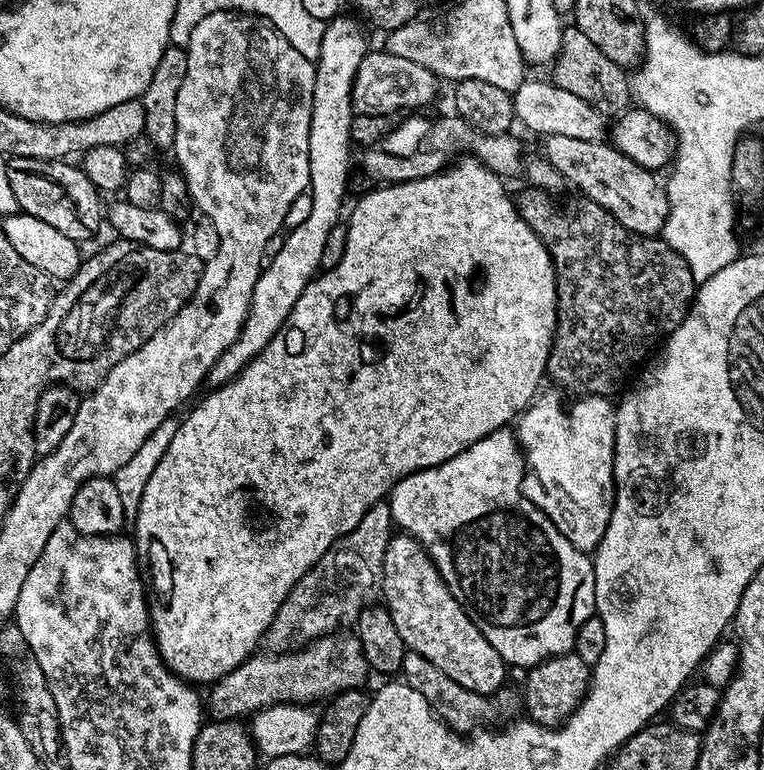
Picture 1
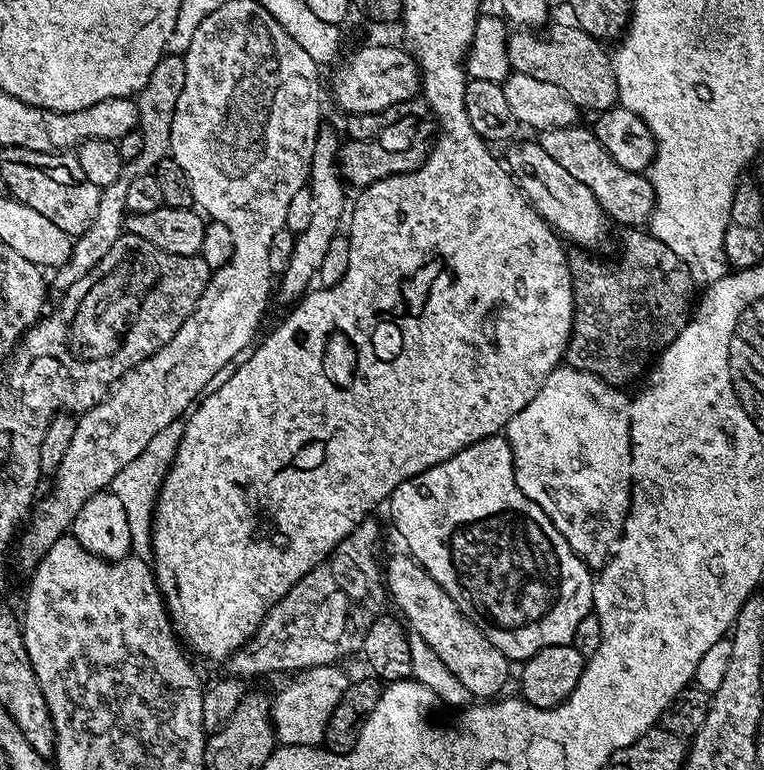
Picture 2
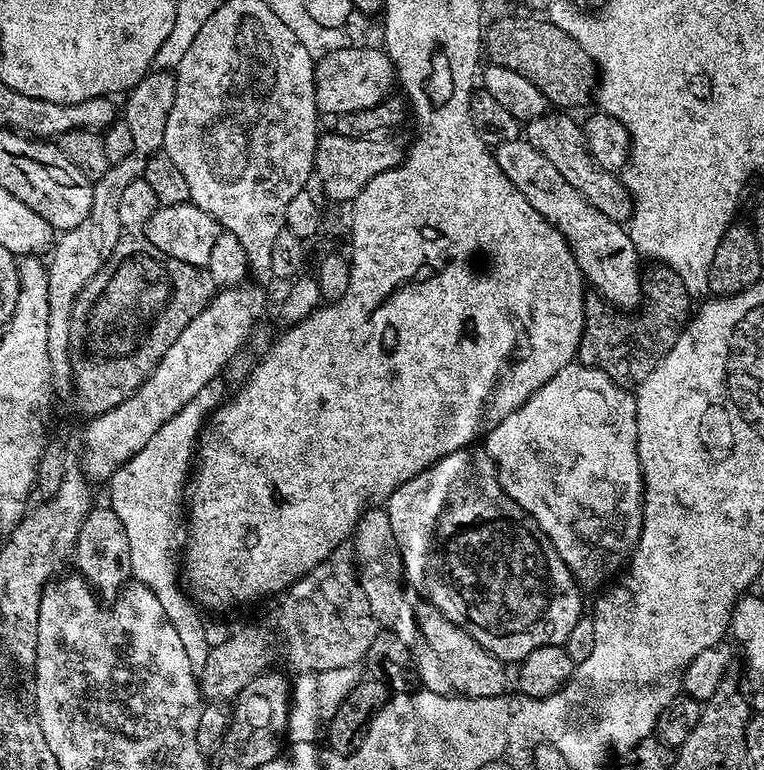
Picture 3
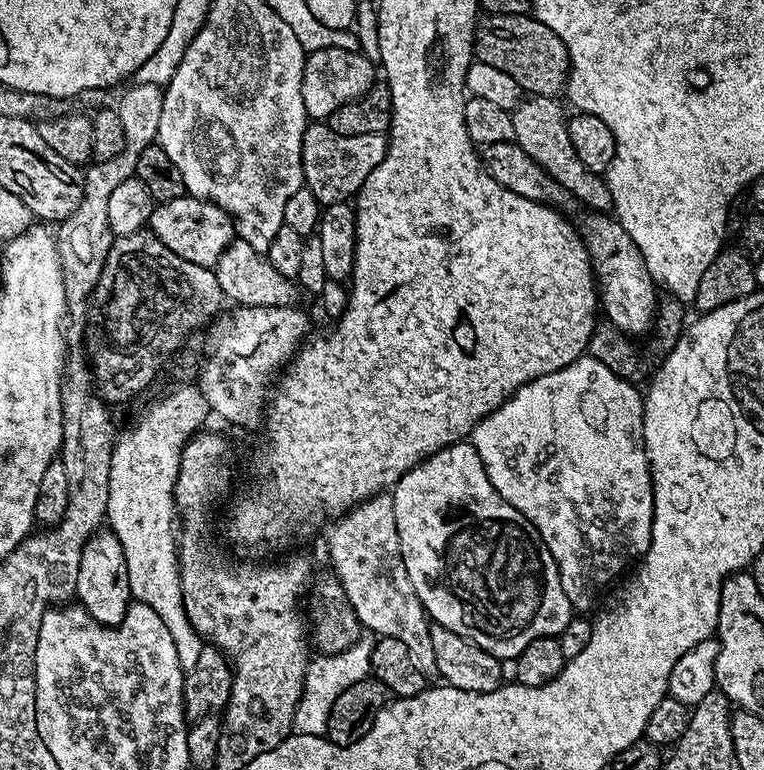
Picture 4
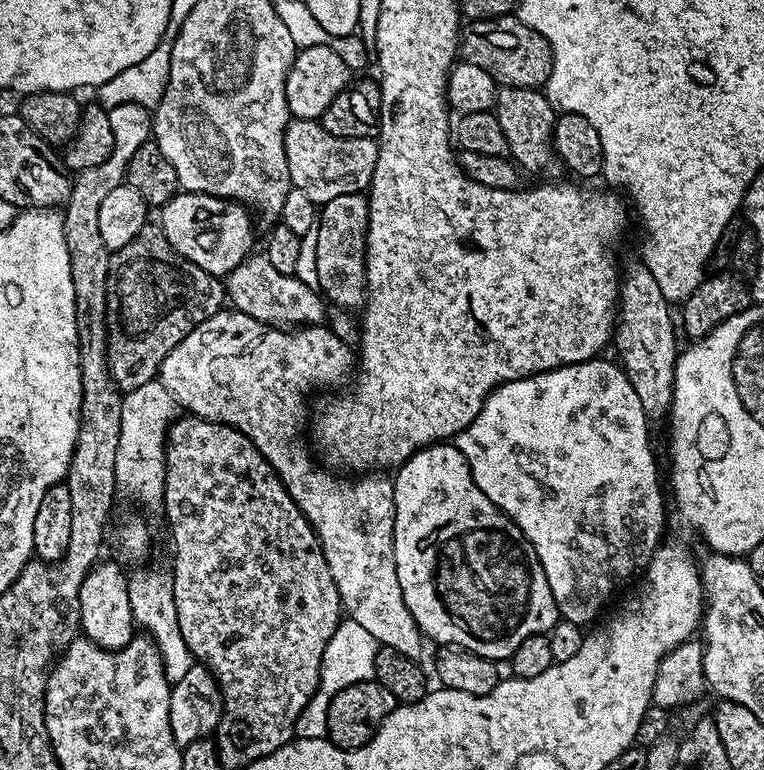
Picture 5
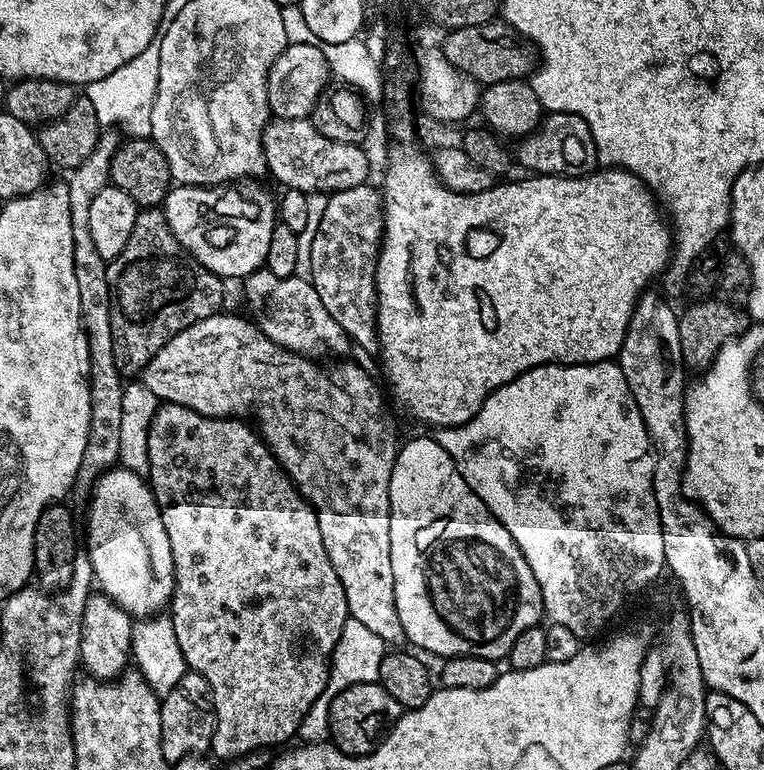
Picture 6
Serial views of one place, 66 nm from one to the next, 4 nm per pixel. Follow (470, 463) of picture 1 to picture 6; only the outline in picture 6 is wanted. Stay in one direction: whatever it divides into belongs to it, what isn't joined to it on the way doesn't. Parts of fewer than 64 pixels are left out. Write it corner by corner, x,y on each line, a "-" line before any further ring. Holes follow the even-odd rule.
431,435
416,436
413,440
406,441
405,444
403,441
396,454
396,461
390,474
390,566
394,570
394,602
398,610
398,622
402,622
404,640
412,643
413,649
421,648
421,650
416,649
421,653
433,652
434,655
440,656
439,658
477,656
500,662
507,657
510,646
514,646
514,638
518,638
518,634
522,634
522,630
537,627
541,623
540,619
543,621
546,616
542,602
542,590
538,586
538,580
534,578
534,570
530,570
530,562
526,562
518,542
514,542
514,538
510,538
510,530
506,530
506,526
502,526
502,522
498,522
498,518
494,518
494,514
484,505
482,498
478,498
478,494
474,494
474,490
470,490
466,478
462,478
458,466
450,458
450,454
446,454
446,450
442,450
442,446

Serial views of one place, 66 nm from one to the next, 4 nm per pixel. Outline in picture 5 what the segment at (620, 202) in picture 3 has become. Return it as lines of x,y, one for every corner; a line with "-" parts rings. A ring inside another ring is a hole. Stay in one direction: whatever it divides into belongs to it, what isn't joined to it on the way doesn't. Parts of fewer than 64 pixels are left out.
501,87
495,94
494,113
506,136
511,159
525,173
537,172
540,178
547,178
552,182
559,181
563,177
560,175
565,175
564,163
556,155
556,147
552,144
552,132
556,128
558,112
540,88

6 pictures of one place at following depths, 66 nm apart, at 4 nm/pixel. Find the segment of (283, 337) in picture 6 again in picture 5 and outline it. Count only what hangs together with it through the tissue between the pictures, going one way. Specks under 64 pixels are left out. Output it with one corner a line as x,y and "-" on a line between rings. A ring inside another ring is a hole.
250,254
225,277
225,293
231,307
273,326
311,326
324,324
327,307
323,297
295,277
282,274
270,264
264,254

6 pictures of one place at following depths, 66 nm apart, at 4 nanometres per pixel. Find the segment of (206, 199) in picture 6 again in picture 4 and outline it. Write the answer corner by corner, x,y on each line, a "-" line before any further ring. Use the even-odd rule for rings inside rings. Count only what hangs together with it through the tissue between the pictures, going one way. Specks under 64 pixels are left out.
187,194
174,198
165,204
153,207
147,227
178,258
194,262
203,268
212,268
222,257
223,251
236,236
236,226
226,210
208,200
200,200

